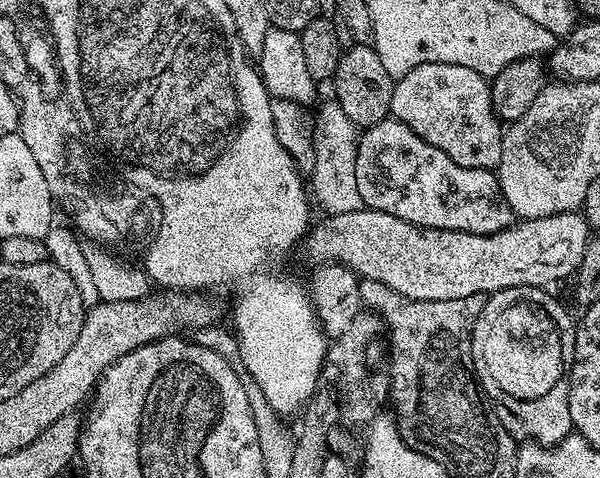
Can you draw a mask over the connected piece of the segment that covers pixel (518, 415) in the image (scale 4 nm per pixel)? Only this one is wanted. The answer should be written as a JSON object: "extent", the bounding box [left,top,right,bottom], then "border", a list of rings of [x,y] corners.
{"extent":[472,287,577,447],"border":[[[543,287],[493,291],[472,326],[472,370],[504,428],[517,441],[555,447],[574,428],[568,404],[568,381],[577,324]]]}

